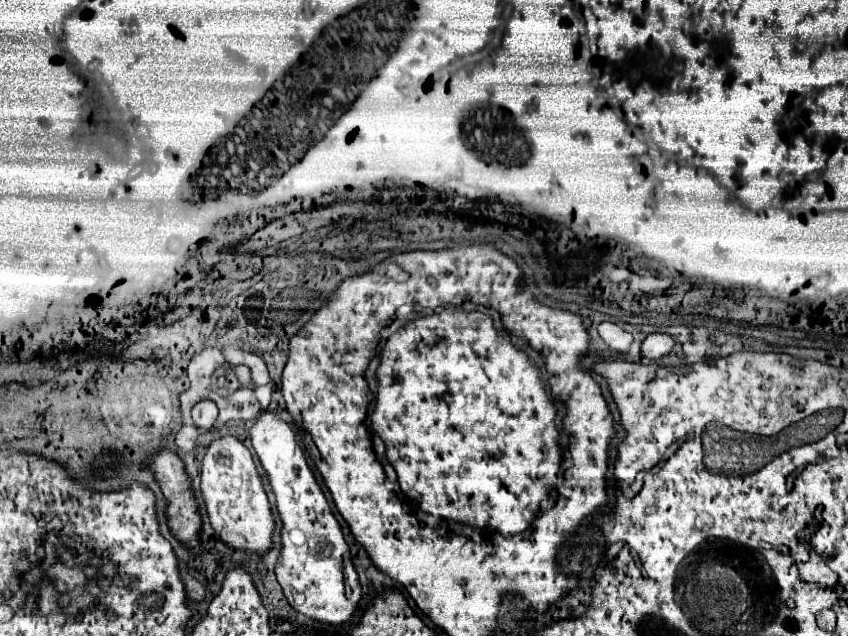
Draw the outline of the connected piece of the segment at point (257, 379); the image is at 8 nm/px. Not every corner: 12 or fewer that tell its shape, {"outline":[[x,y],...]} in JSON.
{"outline":[[247,352],[247,366],[255,386],[269,382],[267,366],[257,354]]}

